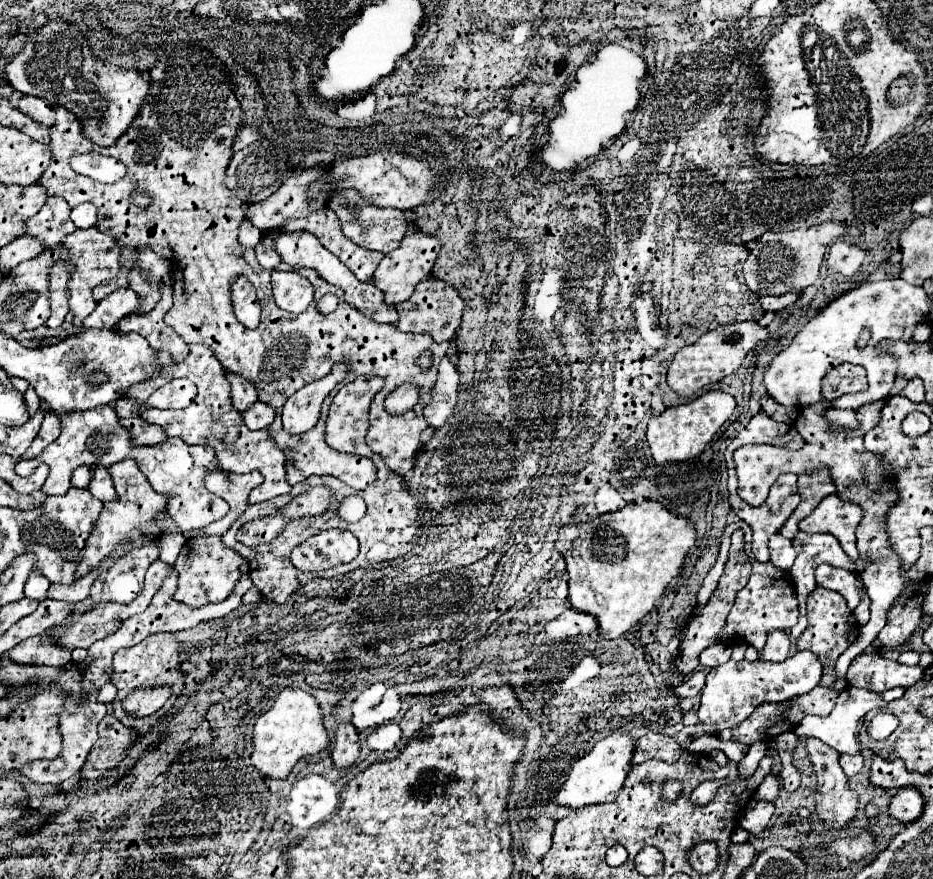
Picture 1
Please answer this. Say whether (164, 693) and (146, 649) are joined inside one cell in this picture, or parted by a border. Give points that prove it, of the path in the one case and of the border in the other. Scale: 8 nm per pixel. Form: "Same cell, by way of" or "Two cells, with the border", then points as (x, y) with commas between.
Two cells, with the border (167, 687), (169, 687), (172, 690)

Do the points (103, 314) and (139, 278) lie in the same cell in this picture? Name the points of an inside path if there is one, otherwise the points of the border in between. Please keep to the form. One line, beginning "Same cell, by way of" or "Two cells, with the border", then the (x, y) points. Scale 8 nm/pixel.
Two cells, with the border (129, 287), (131, 287), (137, 293), (137, 296), (140, 300), (139, 311), (137, 314)

